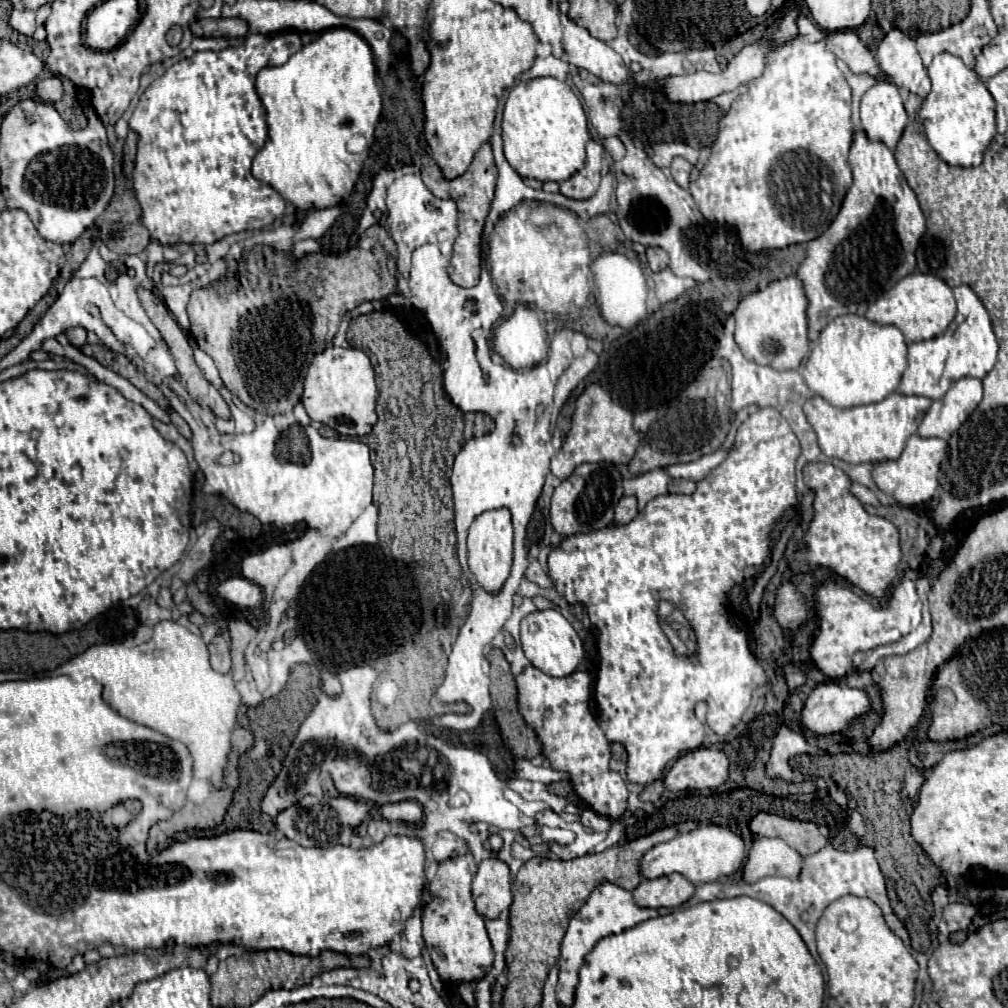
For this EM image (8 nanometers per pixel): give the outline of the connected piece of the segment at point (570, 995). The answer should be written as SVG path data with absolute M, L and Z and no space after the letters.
M600 883L588 897L588 901L580 907L576 917L570 919L570 927L566 931L566 937L562 939L562 953L558 959L560 965L560 981L556 987L556 997L562 1007L570 1007L574 999L574 989L578 985L578 969L584 963L584 955L592 951L592 947L606 935L622 933L628 927L636 927L638 923L644 923L648 919L658 917L656 909L642 909L634 903L634 897L630 891L614 885L614 883Z

